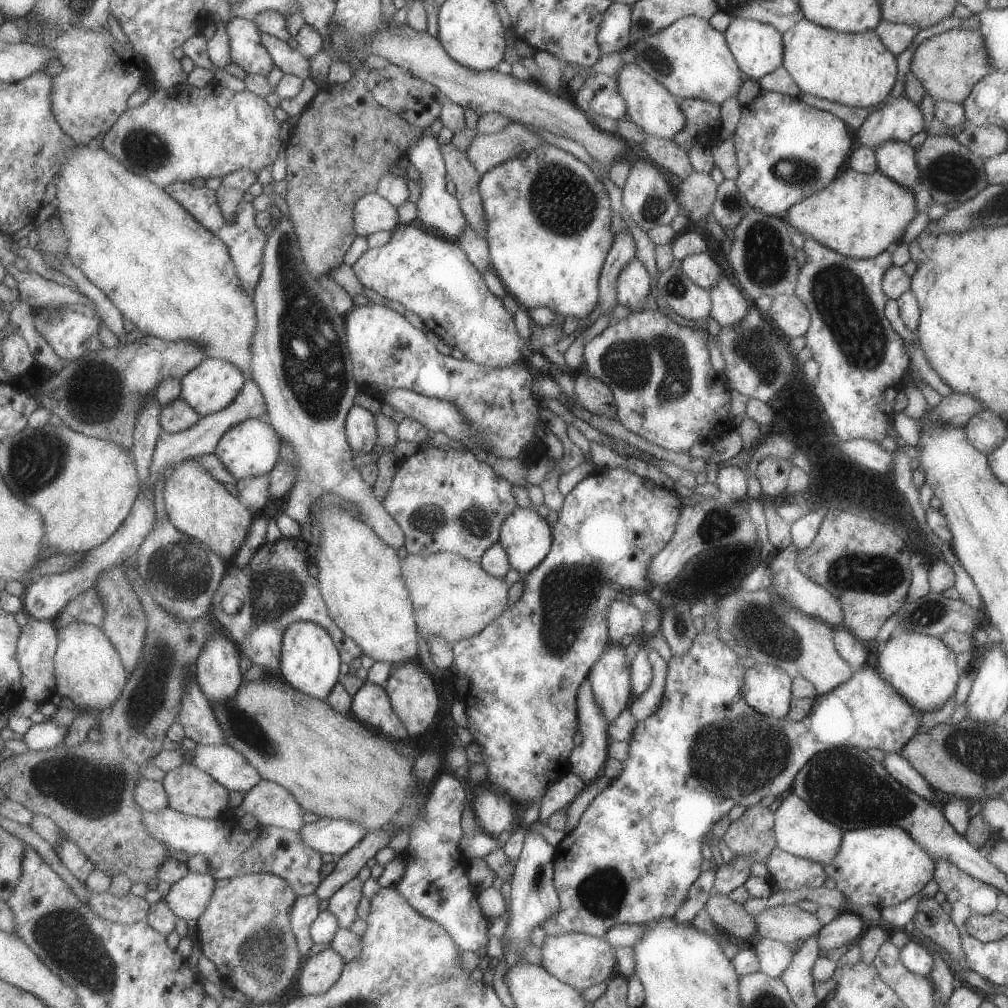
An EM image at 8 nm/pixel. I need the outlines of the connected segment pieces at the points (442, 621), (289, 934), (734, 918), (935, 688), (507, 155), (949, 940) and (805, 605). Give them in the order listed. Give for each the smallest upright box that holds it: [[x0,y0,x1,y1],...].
[[401,552,508,646],[198,873,307,1005],[704,892,756,940],[877,630,961,714],[465,122,547,175],[912,897,969,986],[768,544,844,629]]

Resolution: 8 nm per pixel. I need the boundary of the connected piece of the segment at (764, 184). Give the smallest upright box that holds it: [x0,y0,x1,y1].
[732,88,853,217]

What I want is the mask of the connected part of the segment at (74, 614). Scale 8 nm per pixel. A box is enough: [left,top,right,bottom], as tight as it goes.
[56,585,106,627]

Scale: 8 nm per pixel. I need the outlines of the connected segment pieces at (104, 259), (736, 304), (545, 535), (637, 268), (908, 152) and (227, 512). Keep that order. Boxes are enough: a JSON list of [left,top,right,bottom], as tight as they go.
[[55,144,258,380],[709,274,748,327],[498,506,551,575],[616,257,651,313],[874,141,920,193],[164,458,255,566]]

